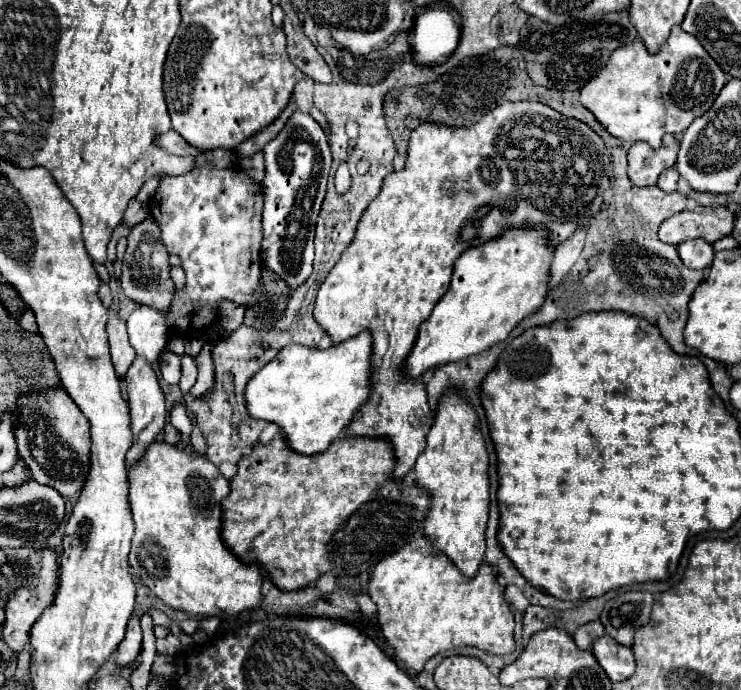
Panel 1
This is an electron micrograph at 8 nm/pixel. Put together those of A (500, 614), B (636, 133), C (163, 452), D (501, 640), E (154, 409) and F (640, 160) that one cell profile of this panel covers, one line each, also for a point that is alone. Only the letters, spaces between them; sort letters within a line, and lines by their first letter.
A D
B
C
E
F

